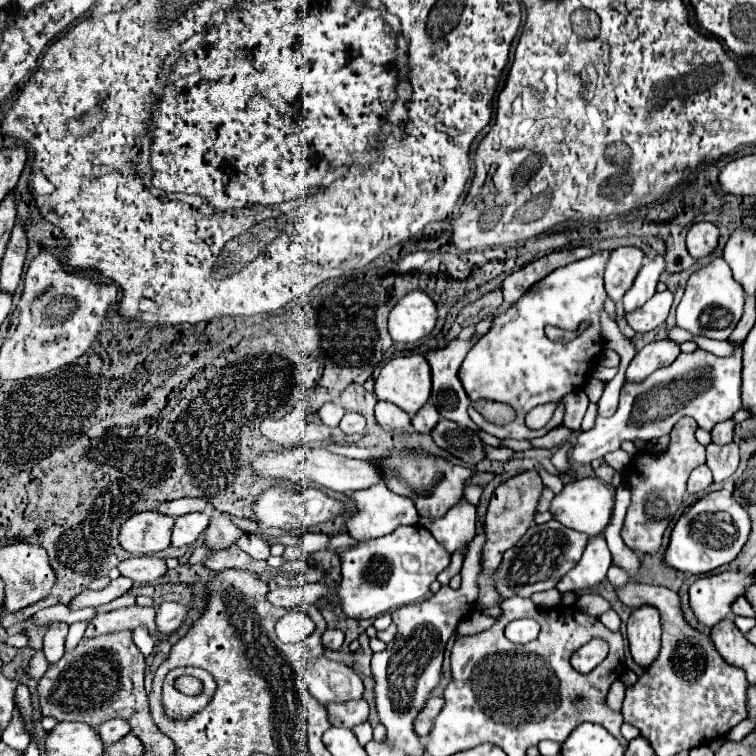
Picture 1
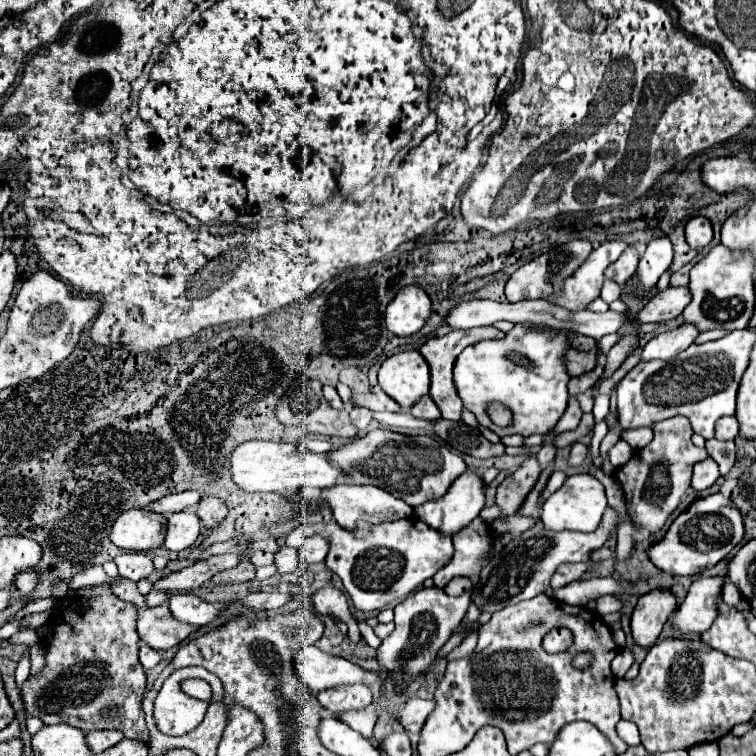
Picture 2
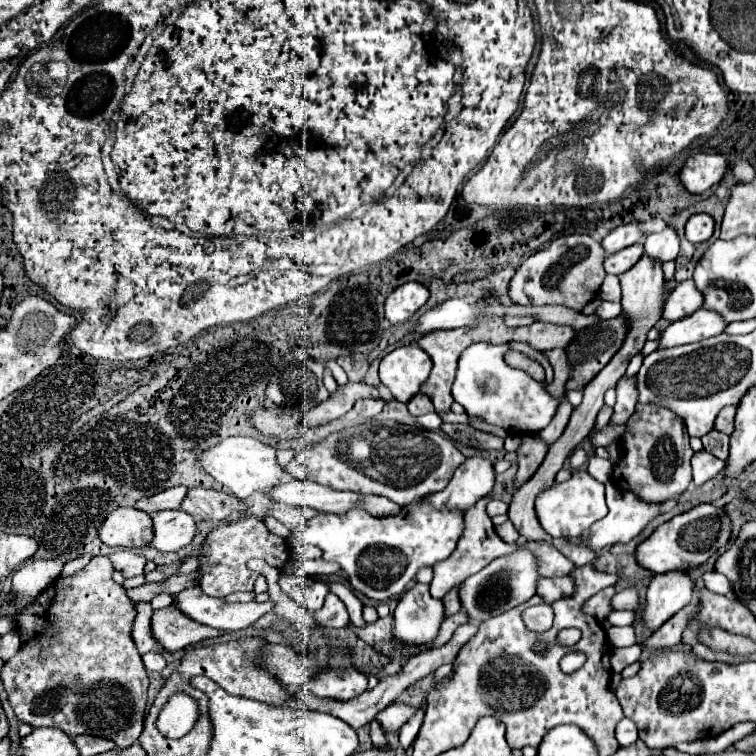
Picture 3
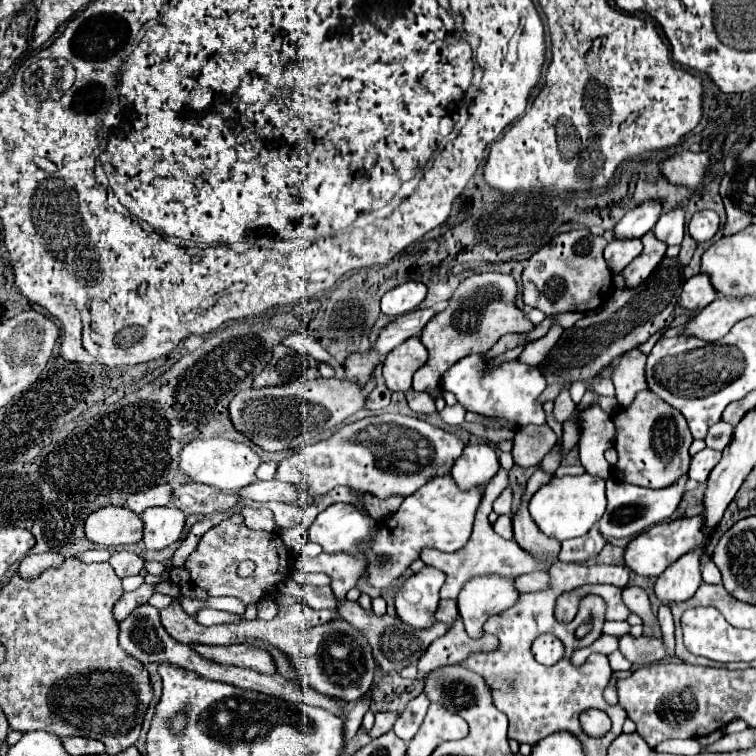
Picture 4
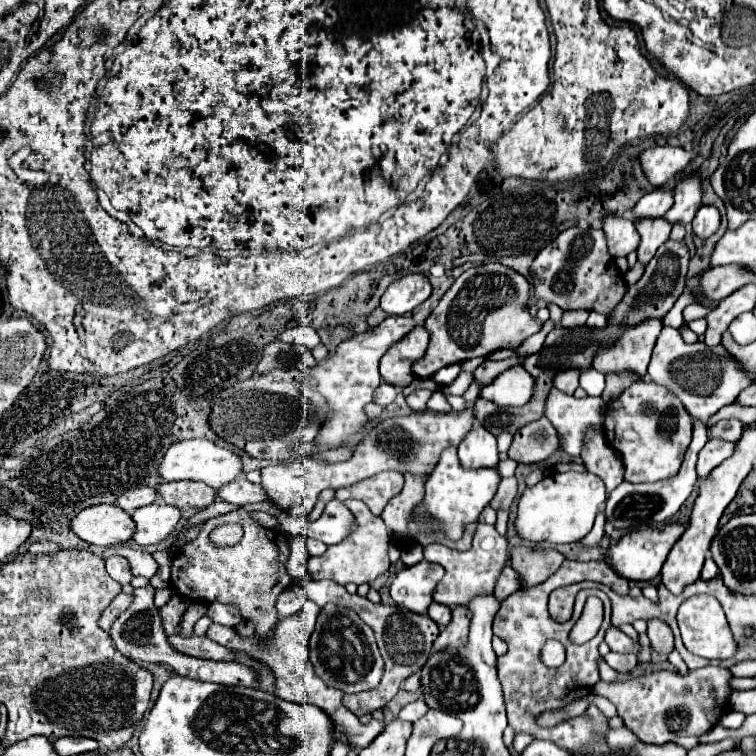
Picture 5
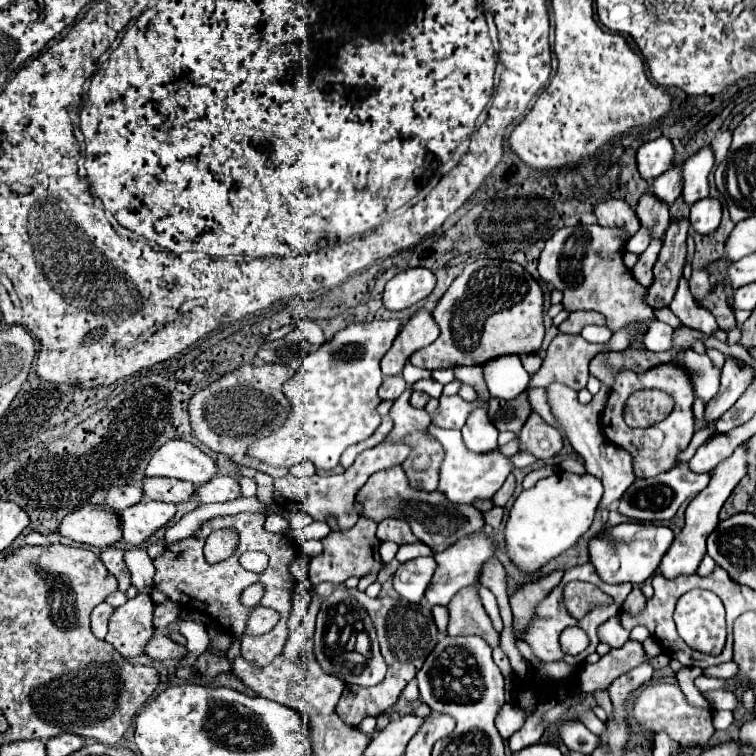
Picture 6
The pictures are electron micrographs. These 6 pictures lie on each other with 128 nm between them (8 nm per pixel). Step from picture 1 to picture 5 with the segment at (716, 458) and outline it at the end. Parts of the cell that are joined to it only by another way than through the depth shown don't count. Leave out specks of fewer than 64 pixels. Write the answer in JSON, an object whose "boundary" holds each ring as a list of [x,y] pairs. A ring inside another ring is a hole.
{"boundary":[[[738,418],[720,420],[714,428],[710,428],[710,438],[722,438],[722,440],[738,440],[744,432],[744,422]]]}

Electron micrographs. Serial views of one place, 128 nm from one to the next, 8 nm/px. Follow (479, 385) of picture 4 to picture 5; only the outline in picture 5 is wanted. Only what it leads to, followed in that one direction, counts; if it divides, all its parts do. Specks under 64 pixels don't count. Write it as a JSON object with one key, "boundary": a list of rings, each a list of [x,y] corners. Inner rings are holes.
{"boundary":[[[516,364],[504,370],[492,384],[482,388],[482,398],[492,400],[500,406],[524,406],[534,392],[534,380],[524,370],[524,366]],[[448,366],[448,368],[442,368],[440,372],[436,372],[432,376],[432,380],[438,384],[438,386],[448,386],[454,382],[454,378],[460,374],[460,366]]]}

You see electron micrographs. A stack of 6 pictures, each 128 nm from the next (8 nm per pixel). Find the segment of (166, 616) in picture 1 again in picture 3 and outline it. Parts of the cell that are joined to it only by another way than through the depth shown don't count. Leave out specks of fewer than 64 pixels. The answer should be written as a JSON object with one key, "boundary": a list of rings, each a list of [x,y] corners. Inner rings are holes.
{"boundary":[[[200,586],[186,588],[178,594],[178,608],[192,620],[218,630],[242,630],[256,622],[266,612],[272,612],[272,602],[238,602],[228,604],[202,592]]]}

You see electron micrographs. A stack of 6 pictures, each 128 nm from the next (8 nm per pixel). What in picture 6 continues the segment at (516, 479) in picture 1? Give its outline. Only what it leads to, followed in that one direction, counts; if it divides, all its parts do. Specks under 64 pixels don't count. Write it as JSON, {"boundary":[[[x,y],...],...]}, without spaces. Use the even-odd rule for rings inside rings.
{"boundary":[[[532,412],[530,416],[528,416],[528,420],[526,420],[526,424],[524,424],[524,428],[522,428],[522,432],[520,432],[520,450],[528,450],[530,454],[534,454],[534,456],[538,456],[538,458],[542,458],[542,460],[546,460],[546,458],[552,458],[552,456],[556,456],[560,450],[562,450],[562,434],[556,430],[556,428],[552,428],[540,414],[536,414],[536,412]]]}

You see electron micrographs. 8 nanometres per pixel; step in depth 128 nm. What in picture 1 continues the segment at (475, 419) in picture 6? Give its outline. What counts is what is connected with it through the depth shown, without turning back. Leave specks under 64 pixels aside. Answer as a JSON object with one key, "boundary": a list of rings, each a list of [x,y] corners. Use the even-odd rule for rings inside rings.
{"boundary":[[[462,496],[462,500],[456,506],[452,506],[452,510],[448,510],[438,520],[420,518],[420,524],[424,524],[424,528],[428,528],[430,534],[452,554],[452,552],[464,548],[466,542],[470,542],[476,536],[476,532],[474,532],[476,506],[466,502],[466,498]]]}

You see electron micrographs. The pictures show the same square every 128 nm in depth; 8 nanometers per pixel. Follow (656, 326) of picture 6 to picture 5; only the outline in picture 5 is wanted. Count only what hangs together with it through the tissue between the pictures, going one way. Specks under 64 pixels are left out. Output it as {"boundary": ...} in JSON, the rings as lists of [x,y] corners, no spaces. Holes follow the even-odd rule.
{"boundary":[[[664,326],[656,340],[652,362],[648,366],[648,376],[654,382],[670,388],[676,396],[680,396],[690,416],[704,420],[704,424],[712,414],[716,414],[716,410],[726,404],[732,404],[738,394],[752,382],[750,376],[740,370],[736,360],[722,348],[722,344],[716,346],[716,350],[708,348],[704,342],[686,344],[680,332],[670,326]]]}

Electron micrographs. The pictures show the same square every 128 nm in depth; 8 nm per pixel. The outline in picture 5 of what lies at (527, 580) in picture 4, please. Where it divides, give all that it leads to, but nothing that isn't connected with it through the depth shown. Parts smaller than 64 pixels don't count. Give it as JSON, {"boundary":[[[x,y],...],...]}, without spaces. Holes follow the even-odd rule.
{"boundary":[[[504,566],[504,570],[500,572],[500,576],[498,576],[498,580],[496,580],[496,586],[494,586],[494,596],[496,596],[496,600],[506,600],[512,592],[516,592],[520,588],[520,584],[518,584],[518,576],[516,576],[516,572],[514,572],[514,568],[512,566]]]}

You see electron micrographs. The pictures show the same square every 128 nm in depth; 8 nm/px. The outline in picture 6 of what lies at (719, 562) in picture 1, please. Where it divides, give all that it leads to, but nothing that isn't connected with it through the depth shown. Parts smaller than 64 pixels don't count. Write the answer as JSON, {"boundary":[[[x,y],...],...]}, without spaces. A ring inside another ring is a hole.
{"boundary":[[[624,522],[614,526],[614,540],[620,540],[618,546],[610,544],[606,538],[596,536],[588,542],[588,556],[594,564],[596,572],[602,576],[608,584],[642,584],[646,582],[658,568],[662,556],[670,548],[674,534],[668,526],[656,526],[656,524],[640,524],[640,522]]]}

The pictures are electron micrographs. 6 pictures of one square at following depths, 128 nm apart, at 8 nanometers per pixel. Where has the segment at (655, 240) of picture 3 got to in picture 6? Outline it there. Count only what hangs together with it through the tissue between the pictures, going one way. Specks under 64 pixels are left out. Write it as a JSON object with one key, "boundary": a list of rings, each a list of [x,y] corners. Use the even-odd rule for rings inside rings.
{"boundary":[[[704,146],[694,156],[684,162],[684,198],[688,204],[702,200],[708,196],[708,174],[714,166],[714,150],[712,146]]]}

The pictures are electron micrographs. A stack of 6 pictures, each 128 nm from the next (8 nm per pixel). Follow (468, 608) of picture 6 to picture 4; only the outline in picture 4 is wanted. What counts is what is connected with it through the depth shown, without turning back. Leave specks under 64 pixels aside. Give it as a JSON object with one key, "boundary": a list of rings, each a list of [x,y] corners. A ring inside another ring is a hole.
{"boundary":[[[456,618],[450,630],[442,638],[436,638],[428,646],[424,656],[418,660],[418,672],[424,676],[444,664],[458,664],[476,652],[494,652],[496,648],[498,648],[496,636],[484,636],[480,640],[472,640],[464,630],[462,620]]]}

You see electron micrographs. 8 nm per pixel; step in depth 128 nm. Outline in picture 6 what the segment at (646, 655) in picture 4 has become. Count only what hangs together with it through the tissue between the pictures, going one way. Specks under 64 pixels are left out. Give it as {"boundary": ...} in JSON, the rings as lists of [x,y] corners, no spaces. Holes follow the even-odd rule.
{"boundary":[[[612,616],[612,618],[606,620],[604,624],[600,624],[600,630],[598,630],[598,638],[600,638],[600,642],[610,644],[612,648],[622,646],[622,644],[628,640],[628,634],[630,634],[630,632],[622,628],[618,616]]]}

